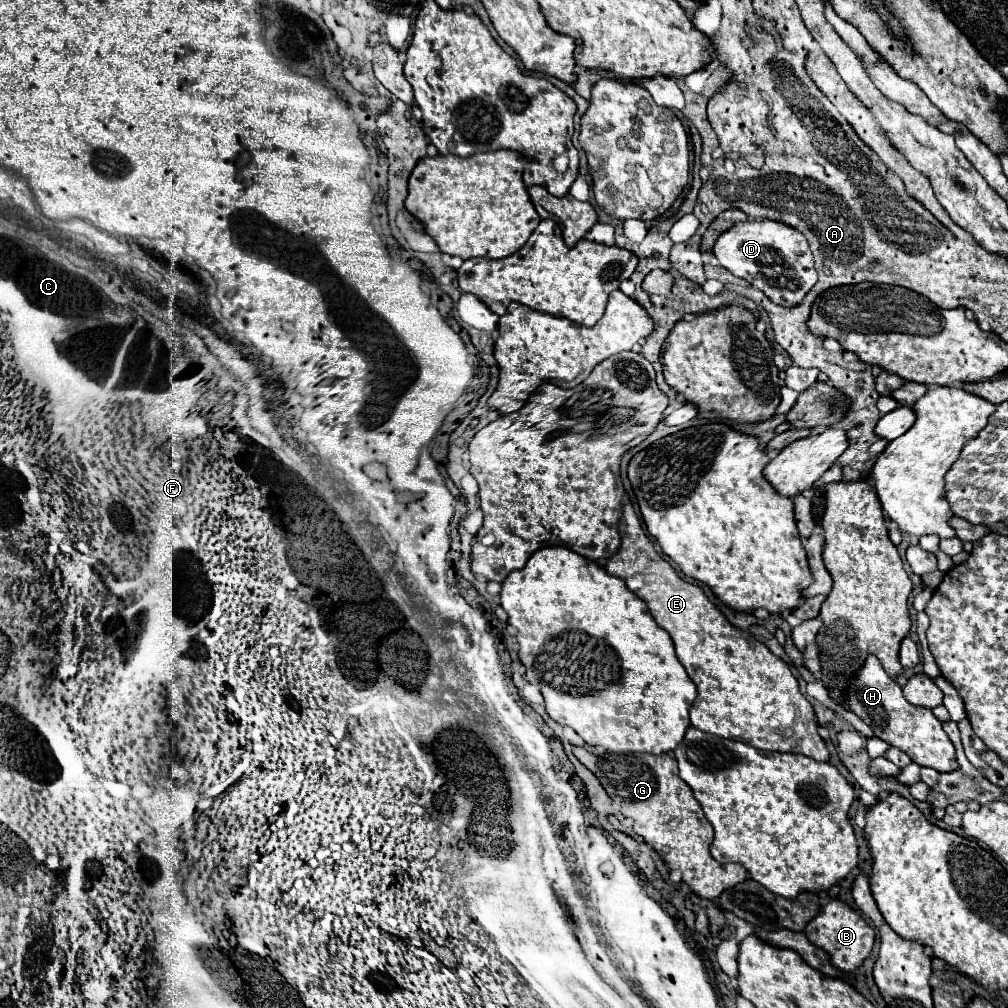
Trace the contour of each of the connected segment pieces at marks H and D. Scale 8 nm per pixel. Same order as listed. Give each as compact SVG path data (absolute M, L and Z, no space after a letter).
M869 655L865 665L851 679L847 705L859 719L863 719L873 729L873 733L879 739L907 753L913 763L921 767L931 767L939 773L949 773L959 769L957 767L959 763L955 759L955 747L949 741L947 733L943 731L941 721L929 709L917 709L915 705L909 705L909 701L903 697L901 687L885 673L885 669L881 667L875 655Z
M777 221L737 223L729 231L721 233L713 253L725 269L729 269L735 277L745 279L749 285L761 289L777 305L799 305L809 289L817 283L817 271L813 267L811 249L805 237L793 231L789 225L781 225Z

